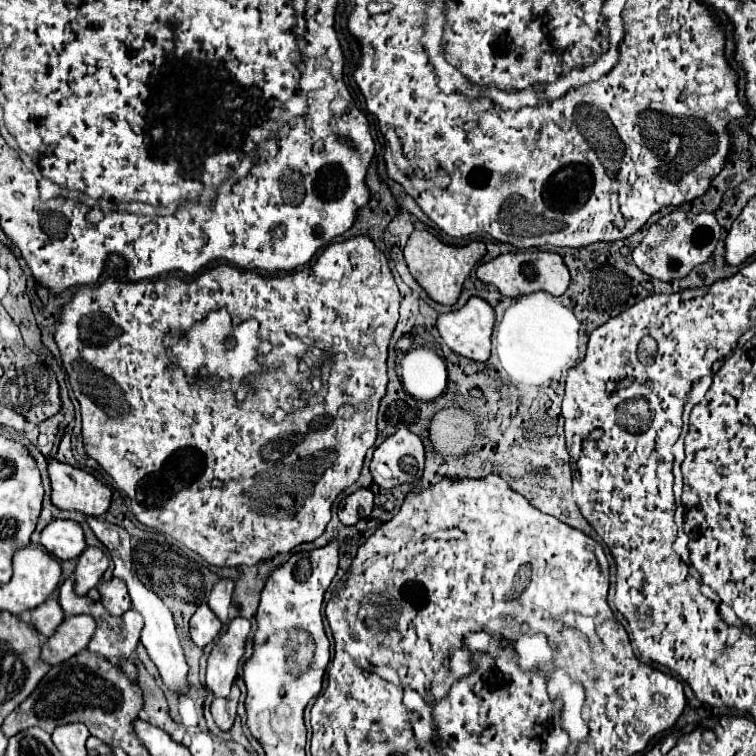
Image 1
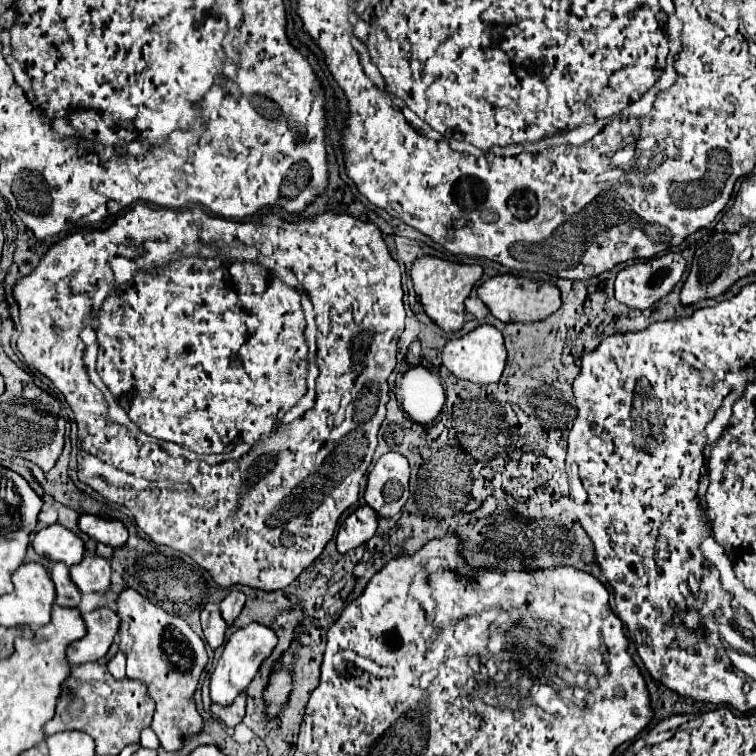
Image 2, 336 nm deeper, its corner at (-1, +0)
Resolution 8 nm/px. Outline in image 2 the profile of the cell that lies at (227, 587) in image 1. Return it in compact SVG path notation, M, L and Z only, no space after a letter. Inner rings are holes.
M232 590L232 592L220 602L222 618L226 620L228 626L230 626L230 624L238 618L238 614L242 612L242 608L244 608L244 600L246 600L246 596L244 596L240 590Z

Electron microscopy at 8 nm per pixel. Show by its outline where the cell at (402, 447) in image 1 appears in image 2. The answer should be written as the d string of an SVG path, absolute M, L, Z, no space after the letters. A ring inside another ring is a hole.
M388 452L378 458L374 468L368 474L364 500L376 510L380 518L392 518L406 504L410 466L408 460L396 452Z

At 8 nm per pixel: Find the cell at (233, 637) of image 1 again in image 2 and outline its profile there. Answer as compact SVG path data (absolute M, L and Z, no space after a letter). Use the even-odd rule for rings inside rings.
M252 622L252 624L248 624L248 626L240 628L240 630L236 630L230 636L230 640L226 642L224 652L222 652L222 656L220 656L218 664L216 664L216 670L214 670L212 678L210 678L210 696L212 696L212 702L216 702L220 706L232 704L234 698L248 688L248 684L256 676L260 664L272 654L276 642L278 642L276 634L270 628L266 628L262 624L256 624L256 622Z

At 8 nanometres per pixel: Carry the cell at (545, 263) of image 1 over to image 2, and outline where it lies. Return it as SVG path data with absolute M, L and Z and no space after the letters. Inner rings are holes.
M502 274L486 280L478 288L478 298L488 306L490 314L500 322L538 322L548 318L560 308L560 290L550 282L532 282L522 276Z

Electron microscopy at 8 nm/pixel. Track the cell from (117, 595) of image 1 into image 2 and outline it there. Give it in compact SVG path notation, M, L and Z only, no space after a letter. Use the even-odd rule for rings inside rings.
M124 590L118 598L120 624L120 650L126 654L126 676L144 680L150 686L150 694L158 708L154 712L152 730L160 738L166 752L176 752L184 746L184 740L204 730L204 722L196 712L194 692L198 680L206 668L208 656L202 638L186 624L184 618L170 616L162 608L148 602L136 590Z

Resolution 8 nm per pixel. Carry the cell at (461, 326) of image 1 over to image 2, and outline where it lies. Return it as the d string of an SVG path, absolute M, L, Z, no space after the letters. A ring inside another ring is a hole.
M484 324L462 338L448 340L442 352L442 364L460 380L468 380L474 384L492 384L500 380L502 370L506 366L506 356L508 354L506 354L500 330L490 324Z

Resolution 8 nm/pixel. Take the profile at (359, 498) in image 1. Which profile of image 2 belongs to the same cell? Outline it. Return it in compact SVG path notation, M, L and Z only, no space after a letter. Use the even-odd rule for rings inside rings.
M360 506L356 508L340 526L336 534L336 548L340 554L346 554L352 548L358 548L366 544L378 526L376 512L370 506Z

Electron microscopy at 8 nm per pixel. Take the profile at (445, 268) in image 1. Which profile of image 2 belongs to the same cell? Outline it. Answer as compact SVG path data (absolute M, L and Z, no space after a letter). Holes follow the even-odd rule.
M422 256L412 264L410 276L414 282L414 290L418 294L418 300L422 302L422 308L432 318L432 322L438 324L448 334L462 330L464 300L470 296L474 284L482 278L482 268L478 264L454 264L436 256Z

